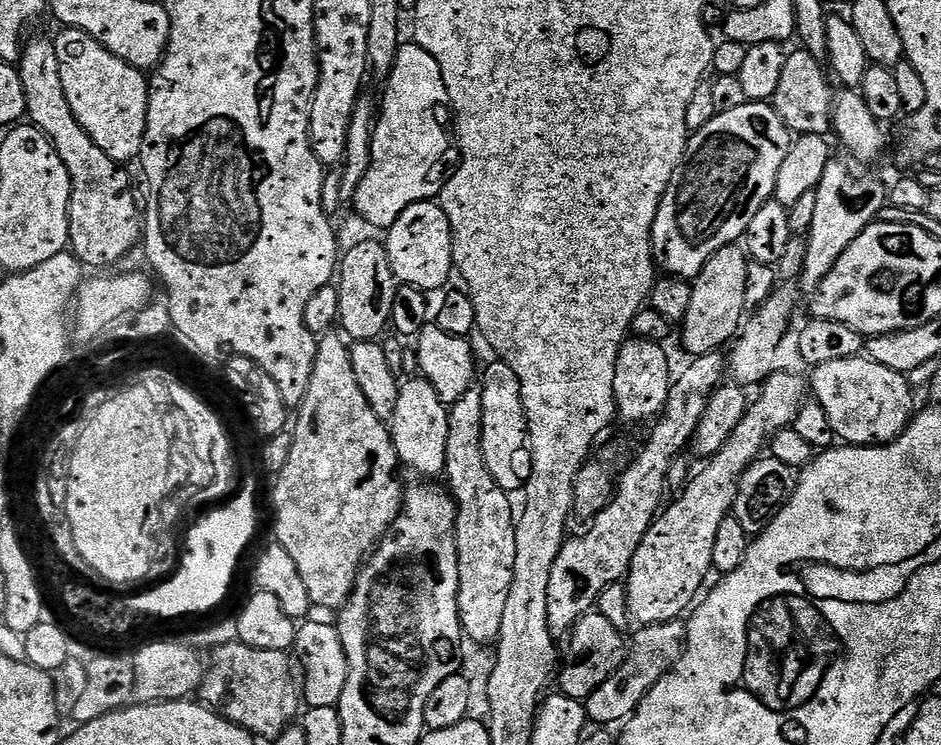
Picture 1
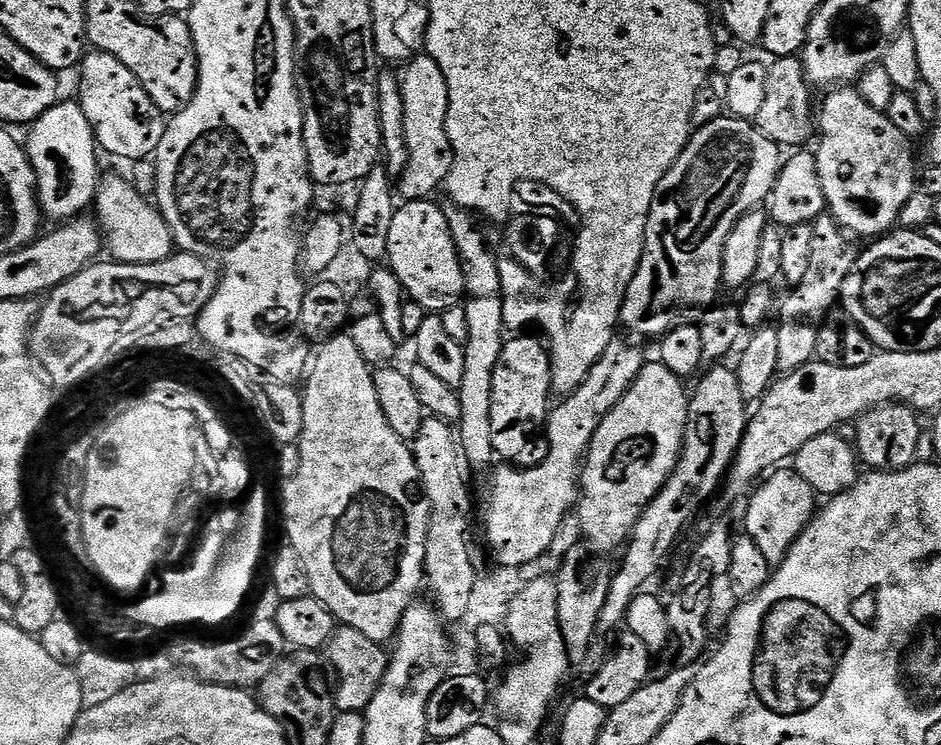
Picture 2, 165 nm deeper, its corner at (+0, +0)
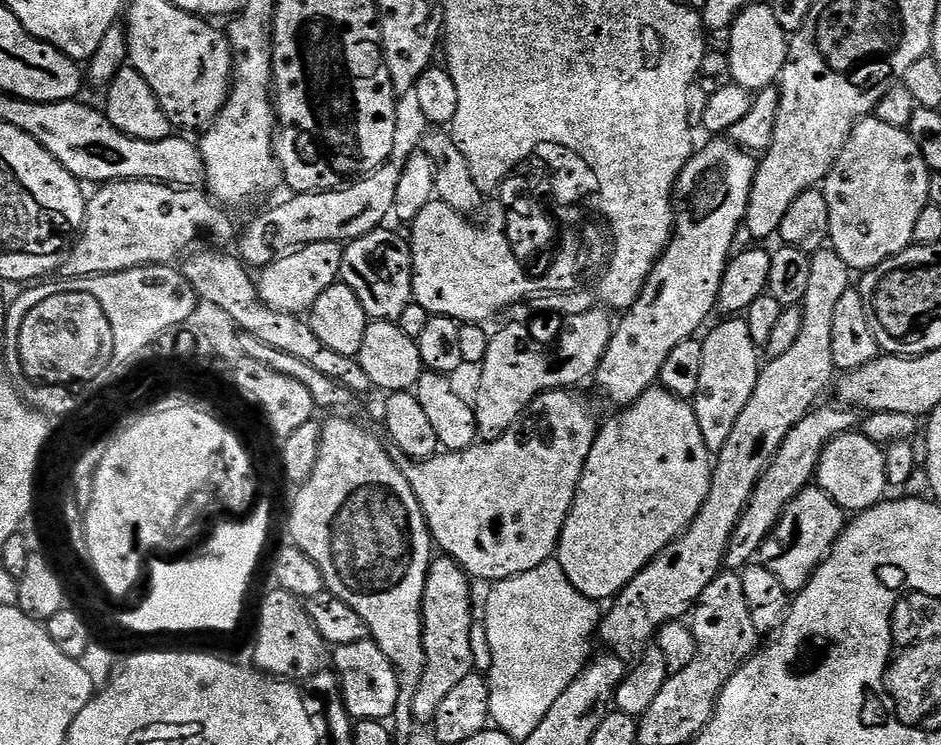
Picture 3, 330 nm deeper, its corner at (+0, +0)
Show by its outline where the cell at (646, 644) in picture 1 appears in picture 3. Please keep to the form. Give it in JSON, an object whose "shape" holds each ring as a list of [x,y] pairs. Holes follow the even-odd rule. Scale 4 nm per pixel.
{"shape":[[[817,406],[813,408],[807,416],[802,417],[792,427],[790,434],[786,434],[782,446],[774,454],[774,458],[762,474],[742,518],[738,518],[738,524],[734,526],[734,532],[730,534],[728,548],[724,554],[725,569],[740,570],[745,564],[757,559],[760,547],[764,545],[764,539],[774,530],[774,526],[780,520],[780,514],[786,510],[788,503],[803,488],[807,488],[813,483],[816,467],[824,447],[835,436],[851,432],[857,427],[858,416],[853,409],[847,406],[835,407]]]}

